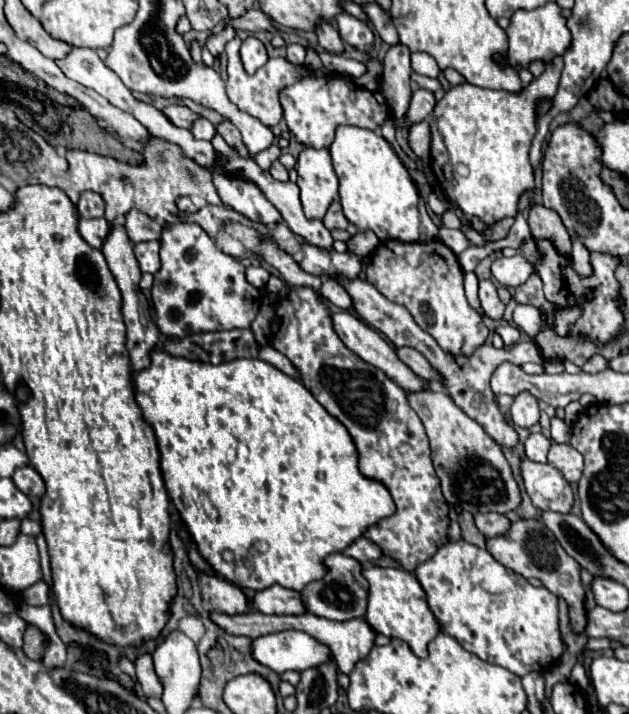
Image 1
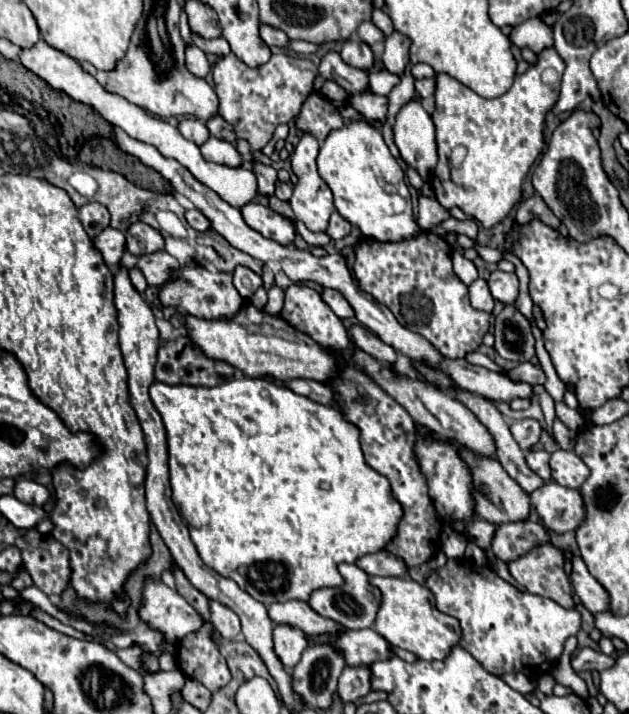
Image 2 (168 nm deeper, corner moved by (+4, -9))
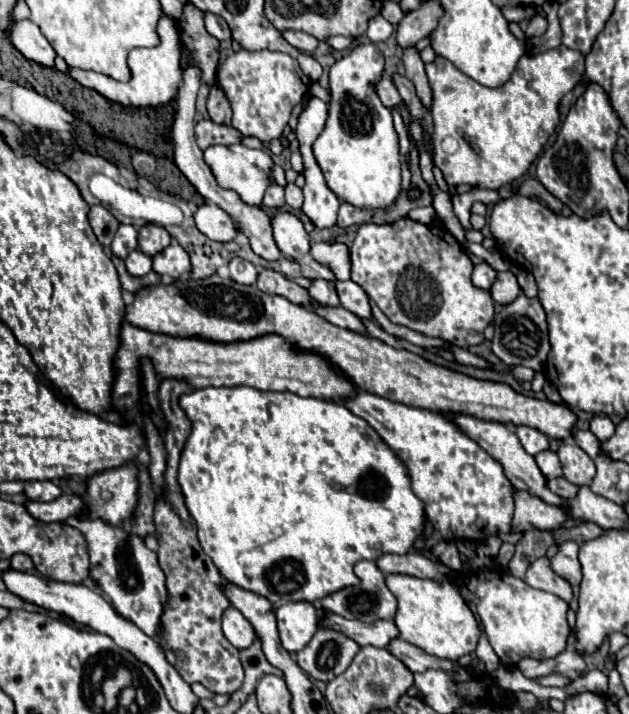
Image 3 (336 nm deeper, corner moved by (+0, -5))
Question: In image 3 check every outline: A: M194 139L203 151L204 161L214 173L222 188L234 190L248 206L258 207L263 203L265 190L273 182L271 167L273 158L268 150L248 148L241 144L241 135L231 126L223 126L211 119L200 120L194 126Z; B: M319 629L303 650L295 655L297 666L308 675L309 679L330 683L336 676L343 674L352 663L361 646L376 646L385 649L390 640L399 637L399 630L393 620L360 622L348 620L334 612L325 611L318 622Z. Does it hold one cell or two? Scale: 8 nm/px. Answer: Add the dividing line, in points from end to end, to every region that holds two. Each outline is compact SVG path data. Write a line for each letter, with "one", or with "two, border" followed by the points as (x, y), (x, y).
A: two, border (239, 143), (216, 143), (202, 150)
B: two, border (319, 629), (334, 629), (347, 635), (360, 646)

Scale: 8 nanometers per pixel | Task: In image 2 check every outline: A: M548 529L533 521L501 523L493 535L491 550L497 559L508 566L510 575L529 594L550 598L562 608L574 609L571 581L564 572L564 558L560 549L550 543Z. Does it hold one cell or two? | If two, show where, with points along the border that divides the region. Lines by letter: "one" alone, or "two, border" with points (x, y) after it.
A: two, border (549, 543), (537, 545), (506, 564)

